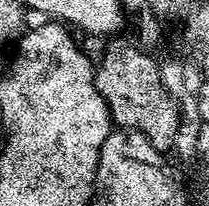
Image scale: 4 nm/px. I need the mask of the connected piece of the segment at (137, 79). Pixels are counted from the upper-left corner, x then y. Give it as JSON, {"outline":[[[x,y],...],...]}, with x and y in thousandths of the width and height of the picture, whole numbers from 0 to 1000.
{"outline":[[[584,189],[531,194],[512,214],[531,218],[493,248],[488,282],[464,282],[450,398],[469,427],[469,456],[488,466],[498,500],[522,519],[526,578],[550,612],[689,655],[708,675],[708,694],[727,694],[727,714],[746,714],[746,733],[766,733],[785,752],[809,748],[842,694],[861,553],[833,476],[818,471],[766,383],[761,301],[751,291],[732,296],[718,282],[732,272],[656,214],[627,209],[617,218],[603,199],[565,194]]]}

